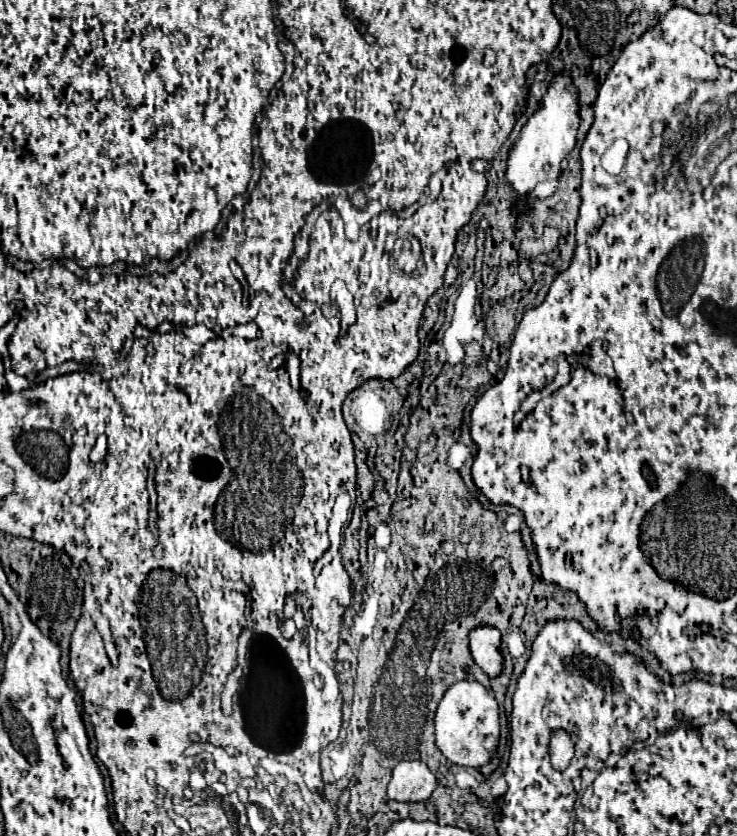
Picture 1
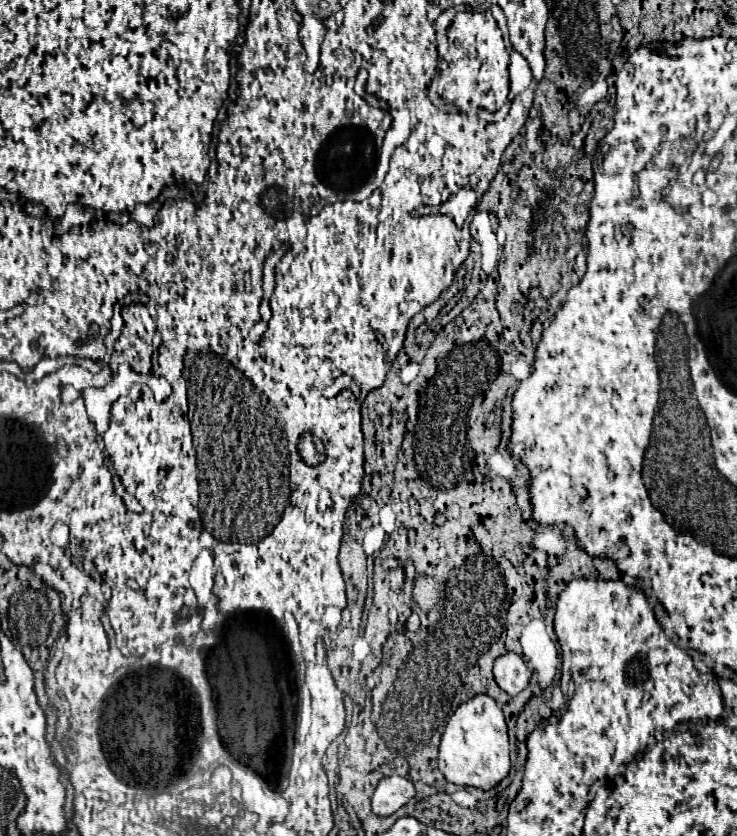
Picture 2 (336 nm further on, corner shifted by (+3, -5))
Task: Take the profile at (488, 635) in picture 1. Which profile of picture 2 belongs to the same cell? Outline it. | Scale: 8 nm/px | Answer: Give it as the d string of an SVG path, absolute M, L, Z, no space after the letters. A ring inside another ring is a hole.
M513 652L499 656L499 660L495 660L493 674L499 688L505 690L509 696L517 696L521 690L527 688L531 680L531 670L527 668L525 660Z

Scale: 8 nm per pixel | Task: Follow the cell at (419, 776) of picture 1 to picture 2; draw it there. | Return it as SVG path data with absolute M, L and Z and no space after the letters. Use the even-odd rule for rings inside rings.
M387 776L377 784L373 792L371 810L377 816L391 816L401 806L405 806L413 796L415 796L415 786L411 780L403 776Z

